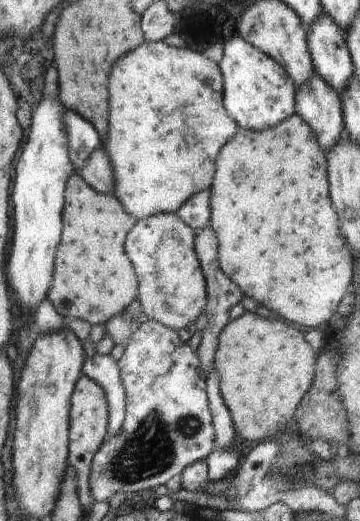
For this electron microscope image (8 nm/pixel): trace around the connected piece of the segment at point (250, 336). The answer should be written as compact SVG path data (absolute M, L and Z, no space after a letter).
M249 311L230 320L220 332L214 366L220 376L220 391L231 413L236 434L247 442L263 443L283 428L287 429L289 420L294 418L293 414L311 390L316 376L315 352L295 326Z

